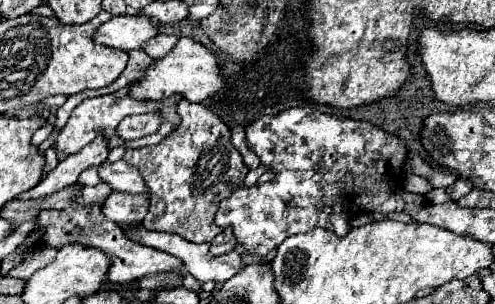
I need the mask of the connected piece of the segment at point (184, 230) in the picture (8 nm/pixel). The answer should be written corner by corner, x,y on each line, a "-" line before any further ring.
183,98
177,106
177,114
181,118
179,126
161,144
127,150
123,160
141,172
141,176
145,178
145,182
151,190
149,214
143,220
145,228
161,230
161,232
175,232
175,234
183,236
185,240
197,242
197,244
211,242
221,232
221,228
217,228
213,224
217,204
243,184
243,180
247,176
247,166
241,160
241,152
231,144
231,128
225,124
225,120
221,120
205,104
193,104

